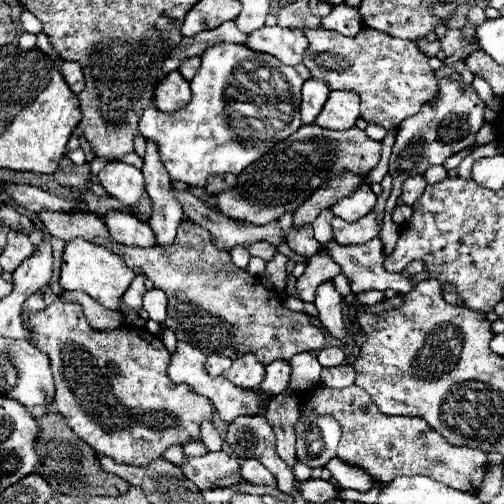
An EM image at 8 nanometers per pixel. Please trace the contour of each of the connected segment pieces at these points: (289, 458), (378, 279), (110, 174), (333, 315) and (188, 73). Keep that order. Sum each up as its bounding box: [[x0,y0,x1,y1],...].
[[265,390,299,468],[321,240,411,294],[99,162,145,206],[315,282,347,340],[179,58,201,80]]

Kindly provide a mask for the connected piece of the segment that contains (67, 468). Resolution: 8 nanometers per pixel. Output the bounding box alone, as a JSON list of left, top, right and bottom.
[35,412,129,496]

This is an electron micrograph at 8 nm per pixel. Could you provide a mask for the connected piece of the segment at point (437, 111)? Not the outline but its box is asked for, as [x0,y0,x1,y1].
[389,78,485,196]

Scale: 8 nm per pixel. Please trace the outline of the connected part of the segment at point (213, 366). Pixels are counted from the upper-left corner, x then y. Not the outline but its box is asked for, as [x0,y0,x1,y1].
[205,354,231,376]

